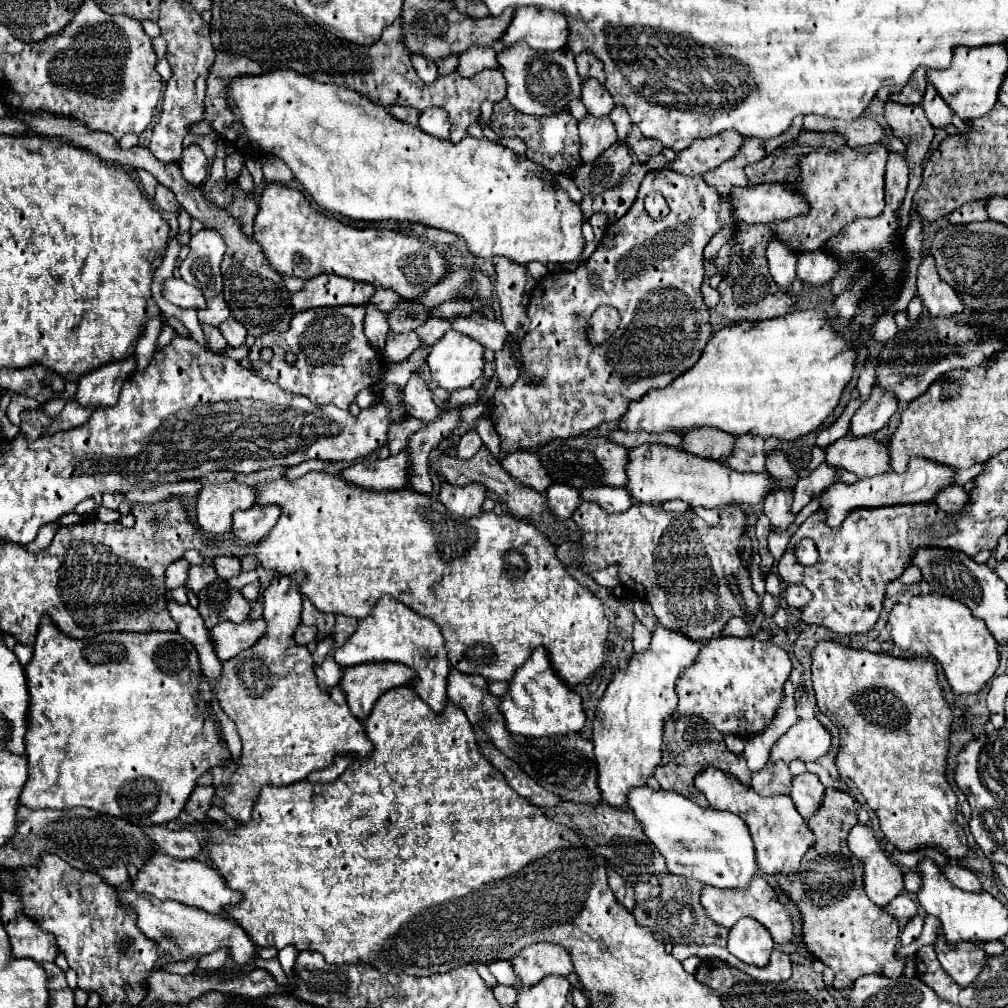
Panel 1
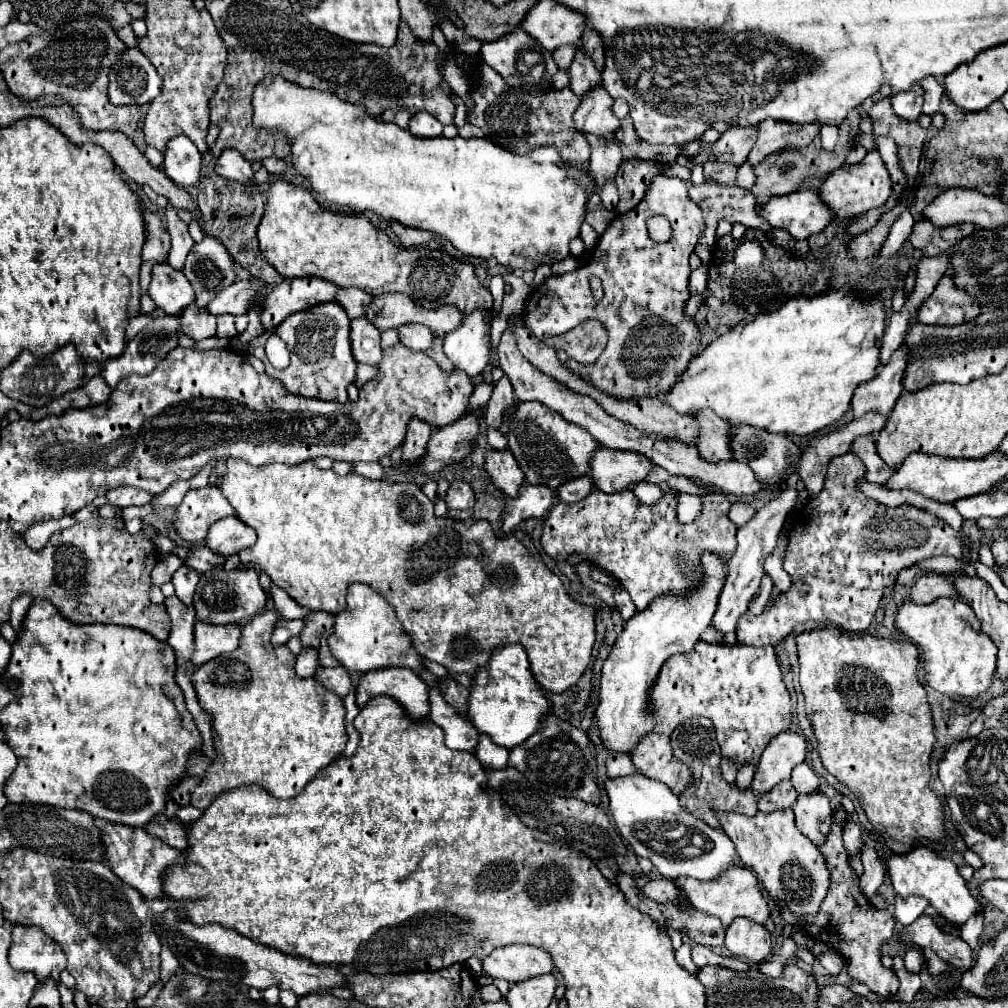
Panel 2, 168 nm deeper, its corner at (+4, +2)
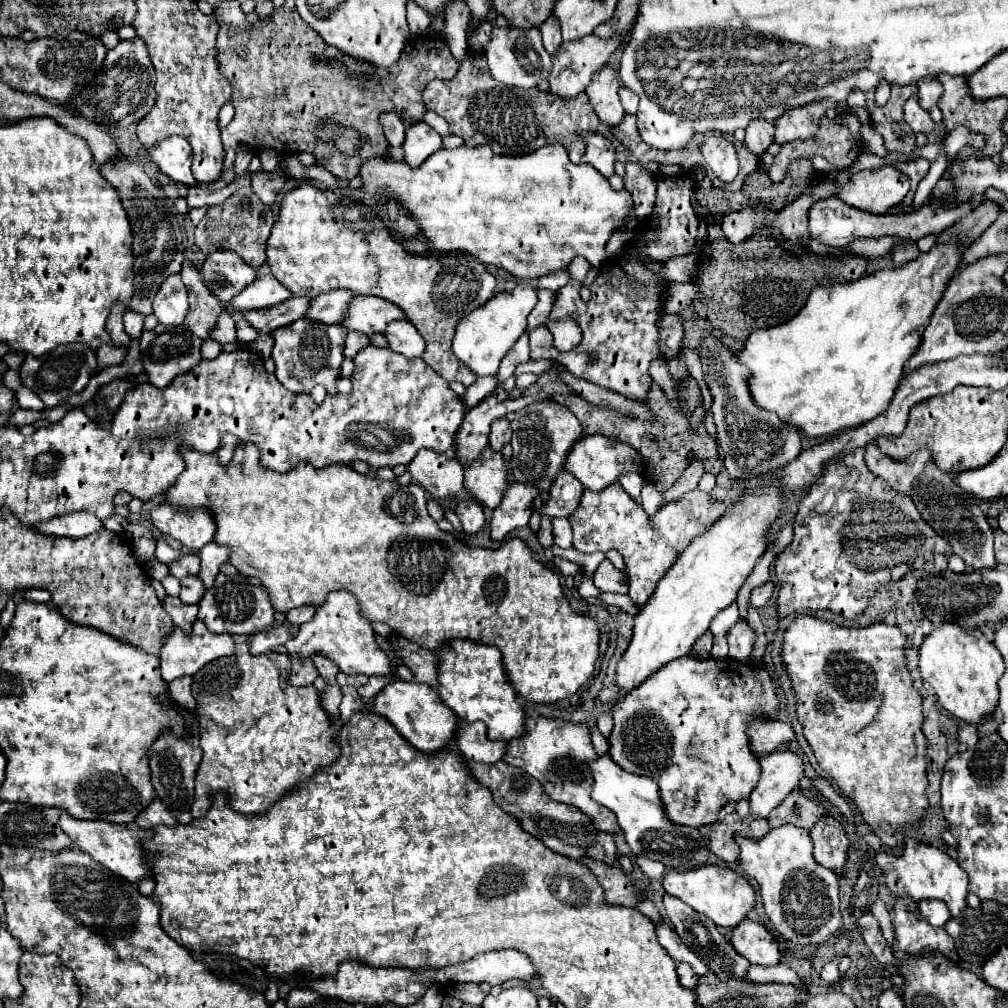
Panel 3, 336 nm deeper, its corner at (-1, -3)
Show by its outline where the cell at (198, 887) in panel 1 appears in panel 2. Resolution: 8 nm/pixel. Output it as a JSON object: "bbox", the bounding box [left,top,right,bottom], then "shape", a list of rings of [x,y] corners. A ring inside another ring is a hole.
{"bbox":[94,819,184,903],"shape":[[[94,819],[94,823],[98,825],[100,833],[102,833],[102,845],[104,845],[104,861],[108,861],[110,869],[124,881],[128,883],[130,887],[138,889],[142,893],[144,899],[152,901],[156,897],[164,897],[166,901],[172,903],[172,899],[168,899],[164,893],[162,893],[162,879],[160,879],[160,873],[182,861],[184,853],[166,845],[162,839],[146,833],[142,827],[128,827],[128,825],[118,825],[118,823],[110,823],[110,821],[104,821],[104,819]]]}

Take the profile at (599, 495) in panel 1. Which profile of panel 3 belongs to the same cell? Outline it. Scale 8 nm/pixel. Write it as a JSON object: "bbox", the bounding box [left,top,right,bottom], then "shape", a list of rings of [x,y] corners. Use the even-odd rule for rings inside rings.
{"bbox":[543,472,585,518],"shape":[[[569,472],[567,474],[559,474],[559,478],[555,480],[555,486],[551,486],[549,494],[549,502],[543,506],[543,514],[547,514],[549,518],[551,516],[569,516],[581,502],[581,496],[583,496],[583,490],[585,486],[575,478],[571,476]]]}

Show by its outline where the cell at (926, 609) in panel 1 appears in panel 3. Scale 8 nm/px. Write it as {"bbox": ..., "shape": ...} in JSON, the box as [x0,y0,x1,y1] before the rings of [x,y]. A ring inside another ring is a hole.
{"bbox":[919,622,1005,724],"shape":[[[945,622],[935,626],[931,634],[923,638],[919,646],[919,672],[949,714],[975,724],[983,714],[989,714],[997,708],[997,682],[1005,672],[1005,664],[1001,652],[983,636],[979,628],[963,630],[957,624]]]}

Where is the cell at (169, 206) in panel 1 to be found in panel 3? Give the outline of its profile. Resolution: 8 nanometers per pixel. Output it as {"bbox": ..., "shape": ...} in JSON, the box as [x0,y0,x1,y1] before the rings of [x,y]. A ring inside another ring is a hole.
{"bbox":[181,260,223,340],"shape":[[[183,260],[181,276],[189,290],[189,312],[187,312],[183,324],[197,338],[205,340],[205,338],[209,338],[211,330],[217,324],[219,314],[223,312],[221,302],[207,290],[207,286],[203,284],[203,280],[199,276],[199,270],[189,260]]]}

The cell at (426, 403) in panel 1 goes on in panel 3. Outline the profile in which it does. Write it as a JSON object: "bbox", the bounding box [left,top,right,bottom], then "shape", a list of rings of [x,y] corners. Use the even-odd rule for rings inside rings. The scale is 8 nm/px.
{"bbox":[407,450,463,498],"shape":[[[419,450],[413,462],[407,464],[407,472],[411,474],[413,482],[423,486],[433,498],[447,498],[463,492],[463,466],[449,452],[439,454],[435,450]]]}

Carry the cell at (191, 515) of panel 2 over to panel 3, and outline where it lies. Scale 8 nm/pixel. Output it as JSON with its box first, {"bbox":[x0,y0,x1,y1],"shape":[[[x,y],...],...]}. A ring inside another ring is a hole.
{"bbox":[151,504,215,552],"shape":[[[159,504],[151,510],[151,520],[153,524],[167,534],[169,538],[175,538],[177,542],[181,542],[189,552],[199,552],[207,542],[213,542],[215,538],[215,516],[207,506],[171,506],[171,504]]]}

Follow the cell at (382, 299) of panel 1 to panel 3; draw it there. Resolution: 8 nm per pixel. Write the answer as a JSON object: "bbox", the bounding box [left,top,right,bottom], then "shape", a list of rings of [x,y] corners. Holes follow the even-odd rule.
{"bbox":[305,290,355,324],"shape":[[[331,290],[321,294],[319,298],[311,300],[311,306],[305,314],[309,320],[317,320],[323,324],[337,324],[343,322],[345,312],[349,310],[355,294],[351,290]]]}

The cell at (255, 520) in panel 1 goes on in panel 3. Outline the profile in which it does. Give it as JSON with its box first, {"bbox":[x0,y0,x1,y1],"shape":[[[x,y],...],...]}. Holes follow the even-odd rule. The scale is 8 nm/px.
{"bbox":[199,542,231,588],"shape":[[[209,542],[207,546],[203,546],[203,550],[199,552],[201,556],[201,580],[205,584],[205,588],[211,588],[213,586],[213,580],[215,576],[219,574],[219,568],[221,564],[229,562],[229,554],[231,550],[223,544],[217,544],[217,542]]]}

